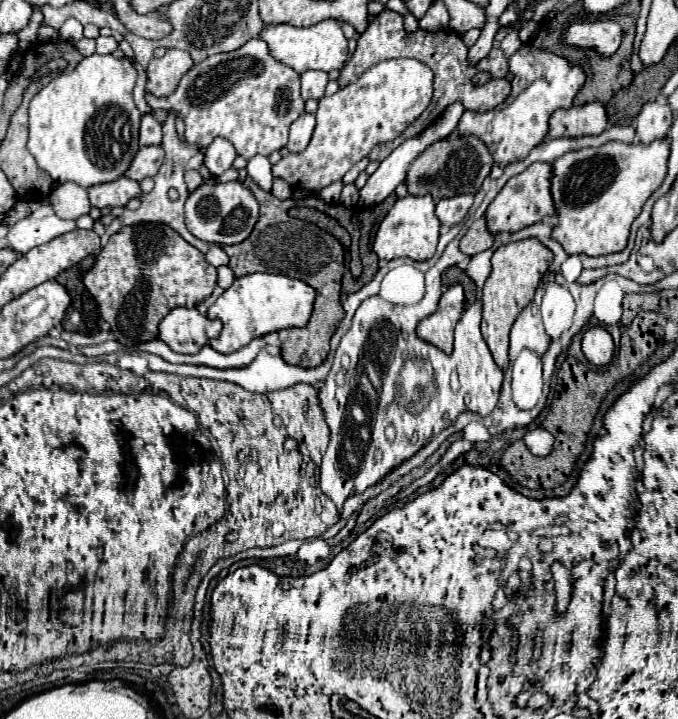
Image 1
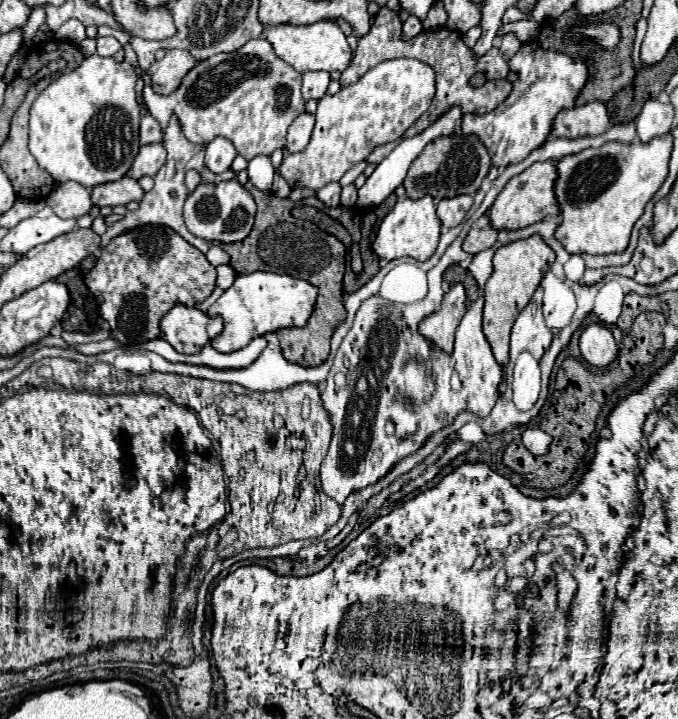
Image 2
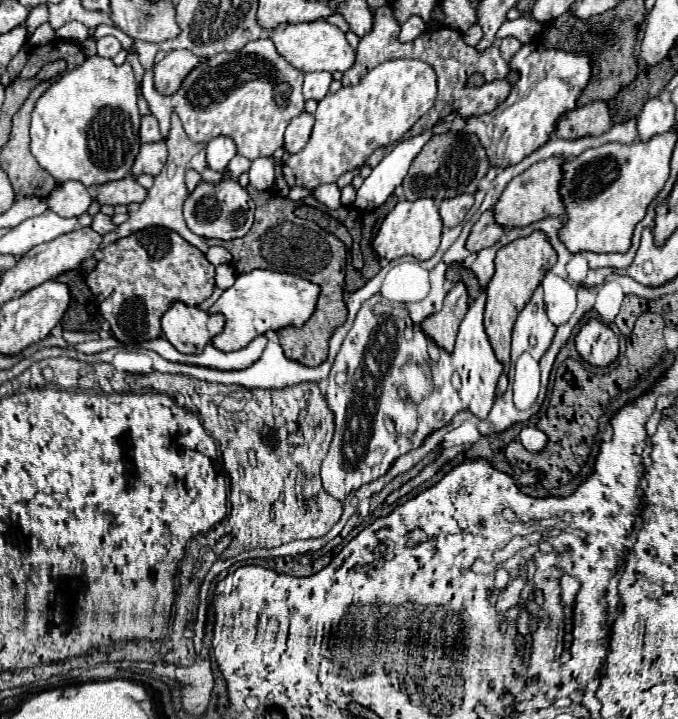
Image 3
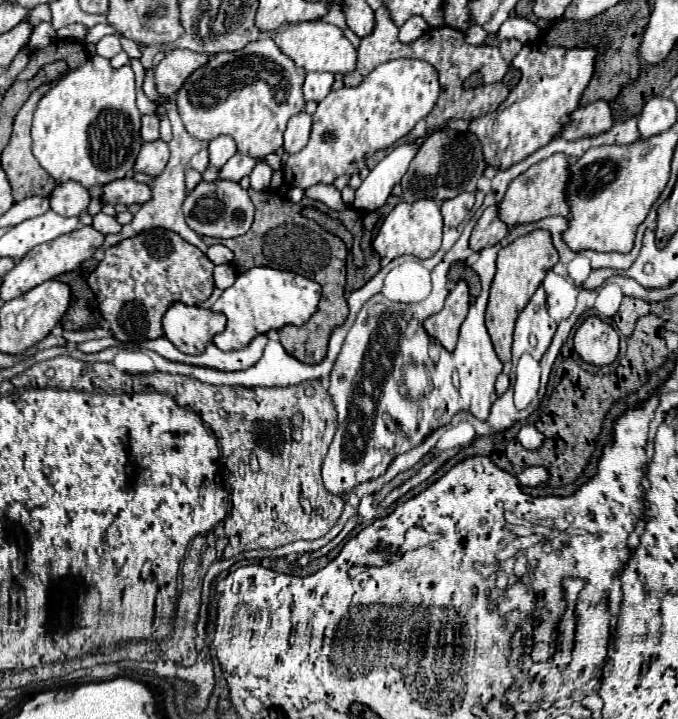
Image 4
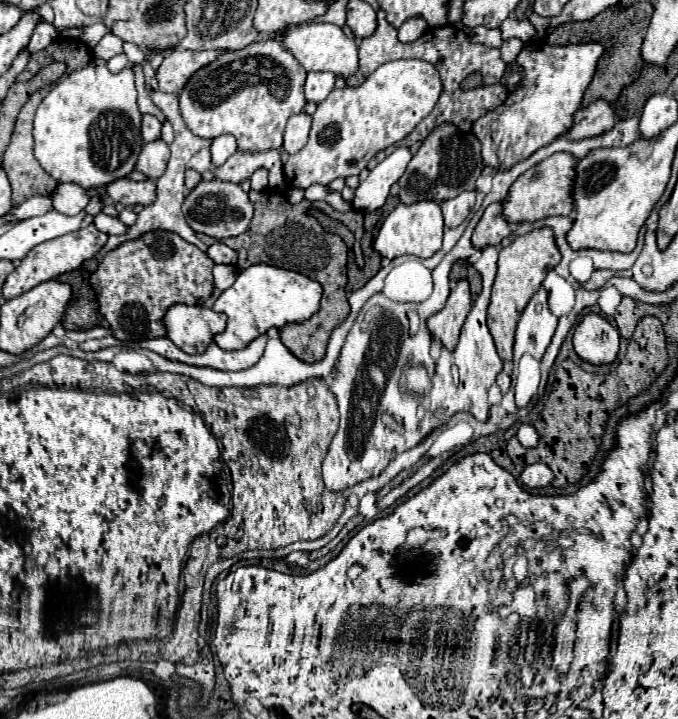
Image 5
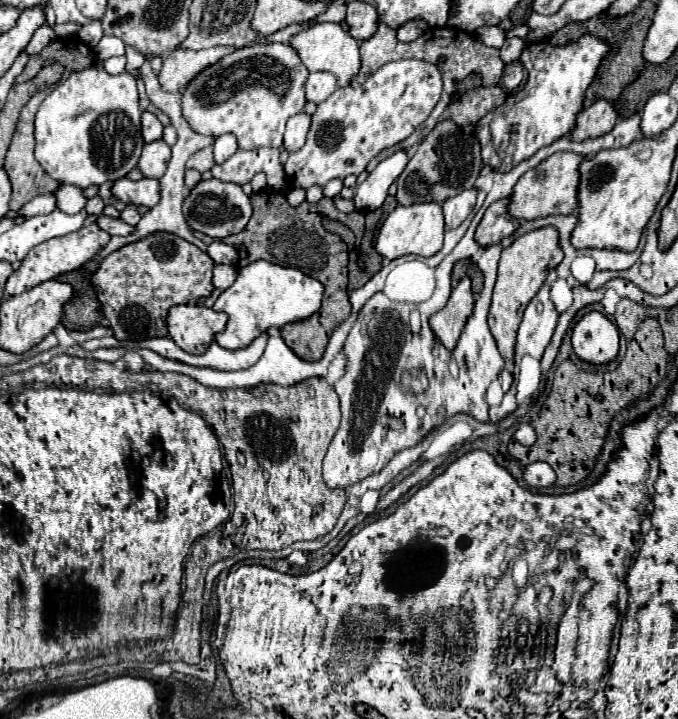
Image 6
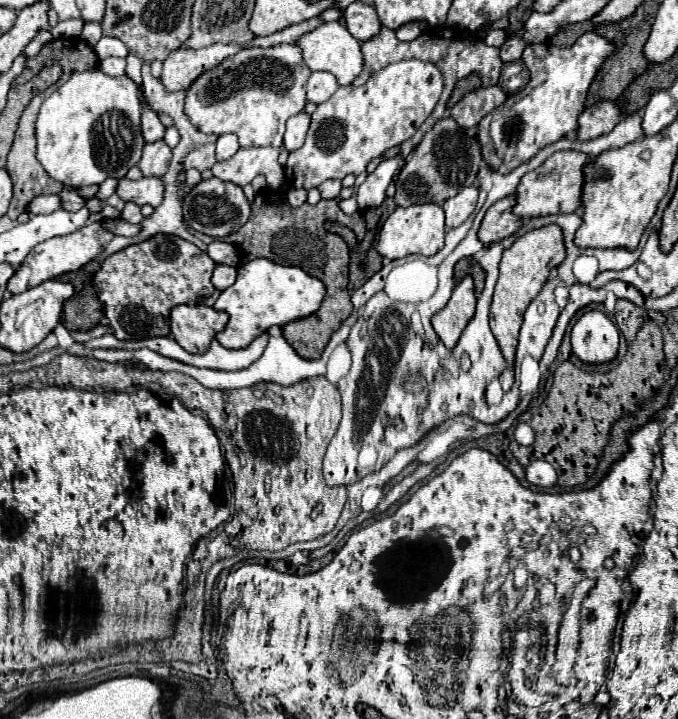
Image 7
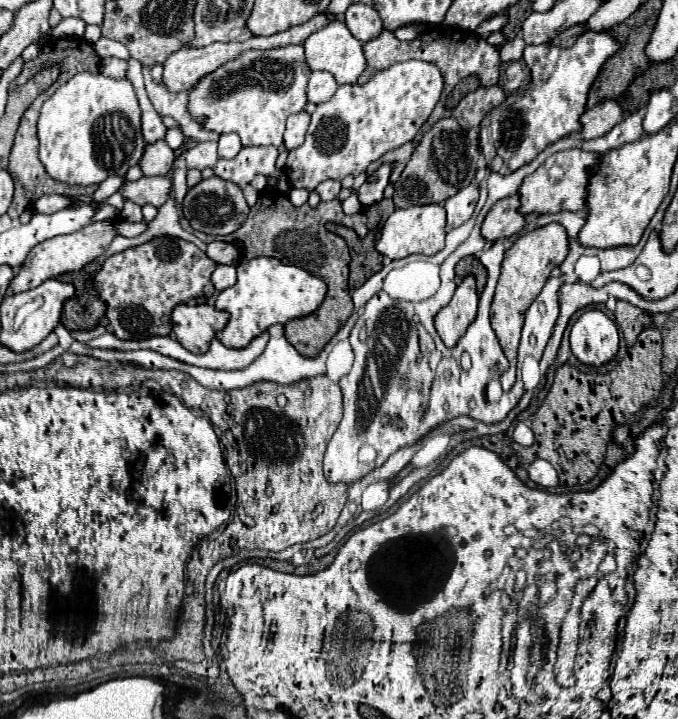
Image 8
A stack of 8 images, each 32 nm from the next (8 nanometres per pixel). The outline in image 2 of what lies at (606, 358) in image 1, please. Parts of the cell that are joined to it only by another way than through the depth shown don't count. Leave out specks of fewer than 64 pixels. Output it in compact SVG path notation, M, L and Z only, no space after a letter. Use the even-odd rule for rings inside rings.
M590 324L580 336L580 352L588 364L610 364L619 352L612 332L602 324Z

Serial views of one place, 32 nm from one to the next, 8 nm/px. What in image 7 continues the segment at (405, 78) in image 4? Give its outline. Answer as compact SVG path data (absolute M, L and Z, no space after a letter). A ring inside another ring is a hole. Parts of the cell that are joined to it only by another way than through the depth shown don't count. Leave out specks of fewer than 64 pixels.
M400 60L374 72L364 86L338 88L326 102L318 104L302 148L290 152L284 166L286 184L292 188L314 188L330 178L362 174L372 158L408 140L430 116L442 94L440 70L422 60Z

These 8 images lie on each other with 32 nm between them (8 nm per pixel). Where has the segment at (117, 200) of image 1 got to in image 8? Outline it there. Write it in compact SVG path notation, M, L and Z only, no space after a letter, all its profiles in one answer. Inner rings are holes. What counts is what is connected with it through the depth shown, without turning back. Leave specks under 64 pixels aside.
M144 176L138 182L124 180L124 184L122 184L122 188L118 192L122 194L124 200L132 200L138 206L152 204L152 206L158 208L168 198L170 186L172 184L170 184L170 180L166 176L154 176L154 178Z

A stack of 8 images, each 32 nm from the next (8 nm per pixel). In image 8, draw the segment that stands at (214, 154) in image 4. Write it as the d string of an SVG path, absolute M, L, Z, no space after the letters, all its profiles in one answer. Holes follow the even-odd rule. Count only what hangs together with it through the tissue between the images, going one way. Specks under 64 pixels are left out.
M222 134L218 140L218 156L220 158L234 158L242 150L240 138L236 134Z

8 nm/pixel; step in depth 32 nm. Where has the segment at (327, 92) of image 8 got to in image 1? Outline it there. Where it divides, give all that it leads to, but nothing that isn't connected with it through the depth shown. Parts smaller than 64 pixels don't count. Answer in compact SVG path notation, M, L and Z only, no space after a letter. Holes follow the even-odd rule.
M308 70L300 76L302 80L302 98L308 100L308 98L322 98L324 96L324 88L328 84L328 74L326 72L314 72L314 70Z

